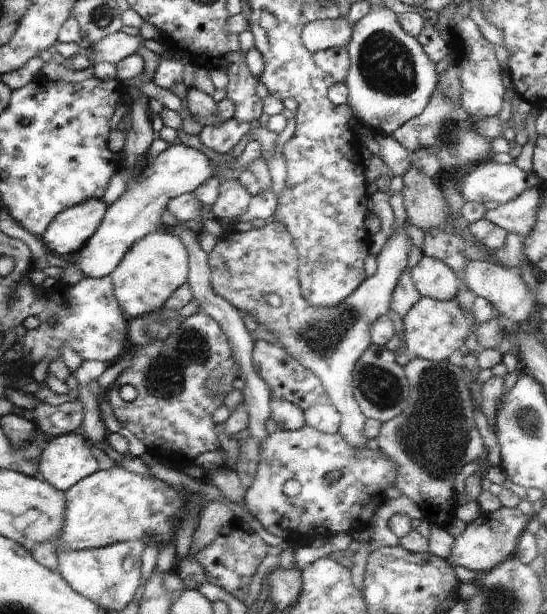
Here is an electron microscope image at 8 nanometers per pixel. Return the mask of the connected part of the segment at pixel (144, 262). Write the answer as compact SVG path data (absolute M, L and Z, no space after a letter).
M157 230L138 240L118 267L109 275L113 281L116 301L129 319L142 317L156 310L162 310L166 300L180 286L187 283L189 274L188 254L178 236Z

